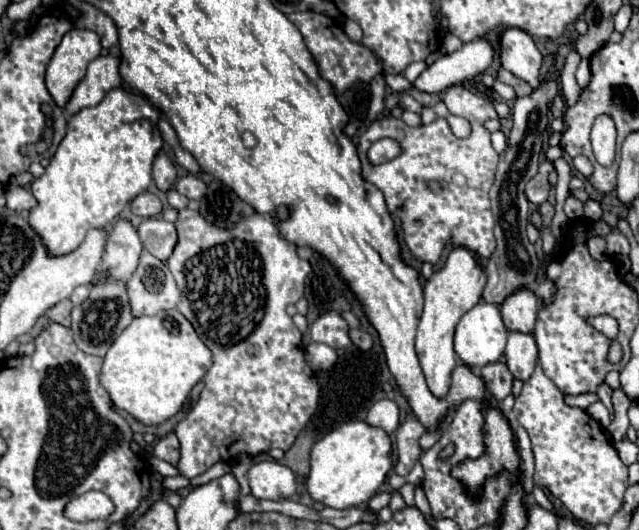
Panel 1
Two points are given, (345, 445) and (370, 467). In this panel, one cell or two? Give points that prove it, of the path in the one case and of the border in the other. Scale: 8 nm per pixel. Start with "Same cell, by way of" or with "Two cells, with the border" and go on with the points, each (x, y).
Same cell, by way of (360, 453)

